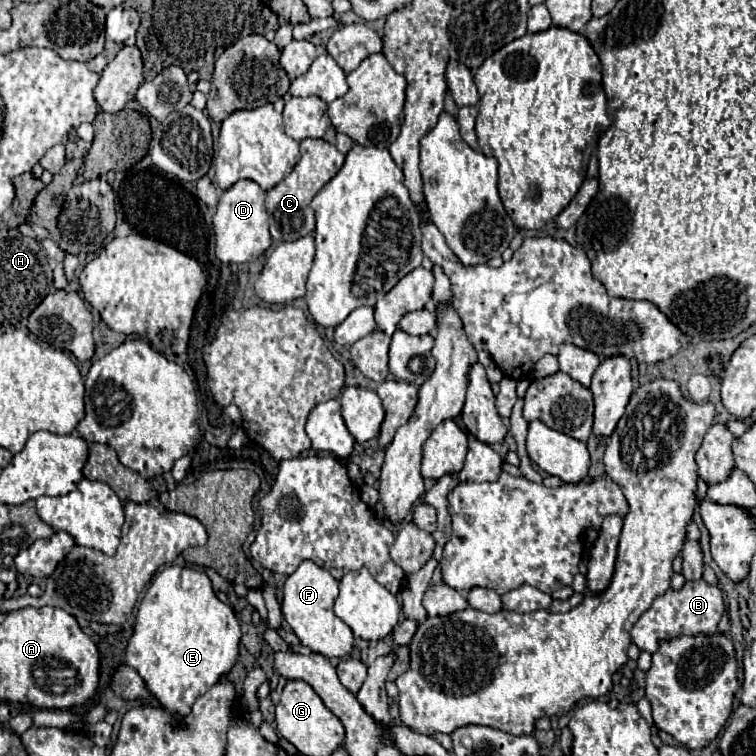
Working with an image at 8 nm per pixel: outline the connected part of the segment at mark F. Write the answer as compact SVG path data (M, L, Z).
M302 561L300 567L286 579L284 583L284 599L282 599L282 615L288 625L298 635L304 647L310 647L314 653L324 657L348 657L354 647L352 629L334 615L332 605L338 597L338 581L316 563Z

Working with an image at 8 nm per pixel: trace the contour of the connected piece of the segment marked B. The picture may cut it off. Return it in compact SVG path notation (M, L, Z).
M704 579L700 581L688 581L680 591L668 589L666 595L654 599L652 607L636 621L632 627L632 641L648 653L654 653L658 649L660 639L672 639L678 635L712 635L718 627L718 621L724 613L724 601L722 601L722 591L716 585L708 585Z

